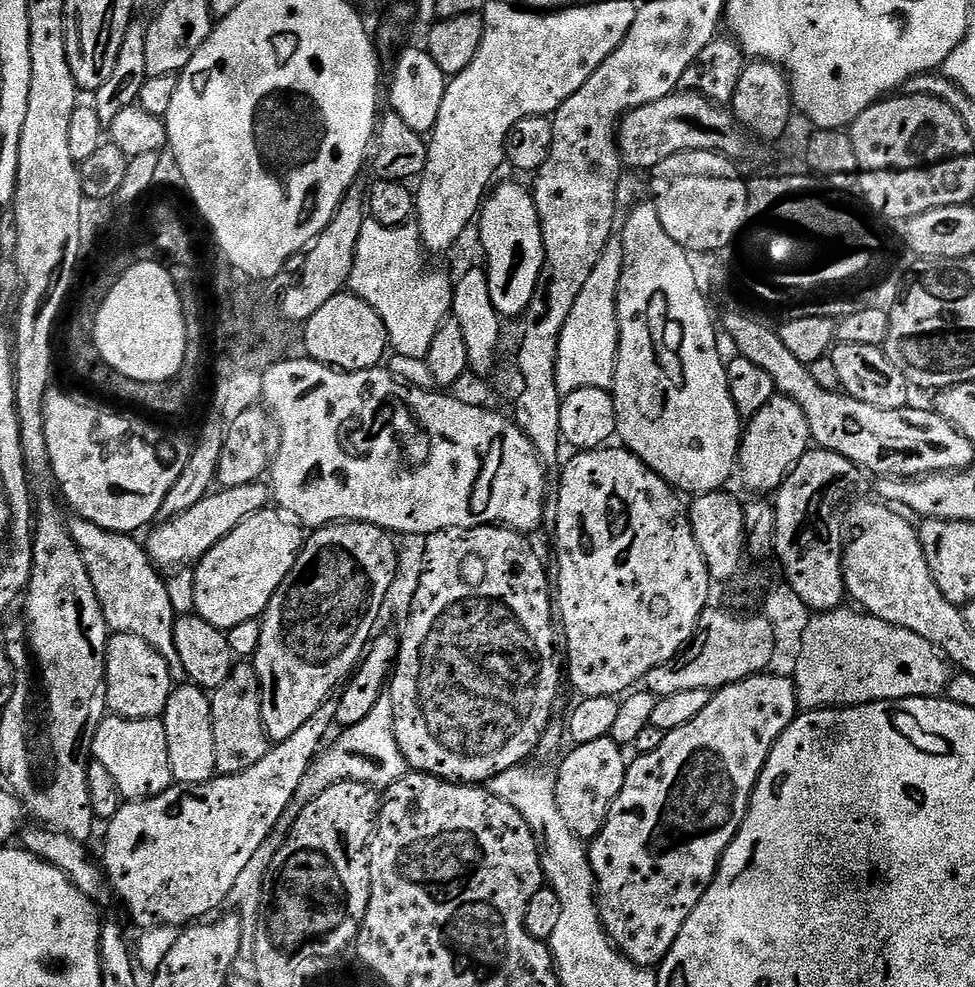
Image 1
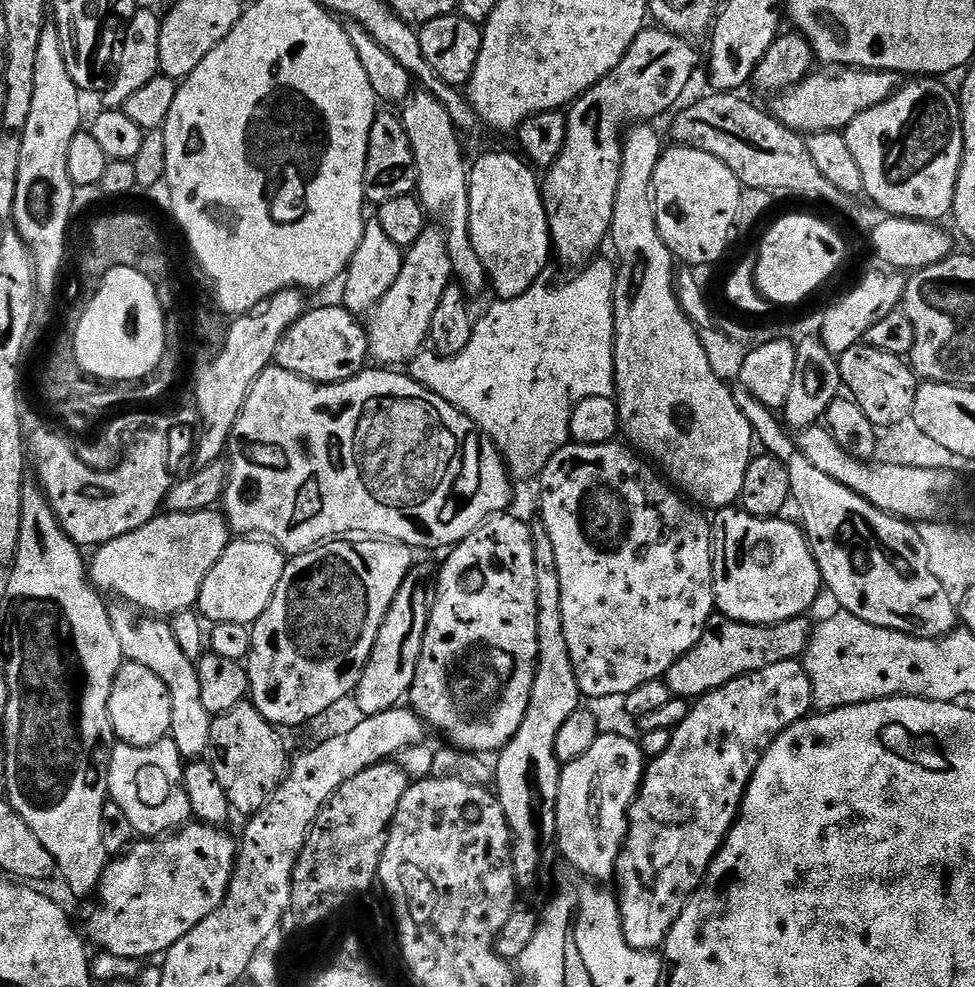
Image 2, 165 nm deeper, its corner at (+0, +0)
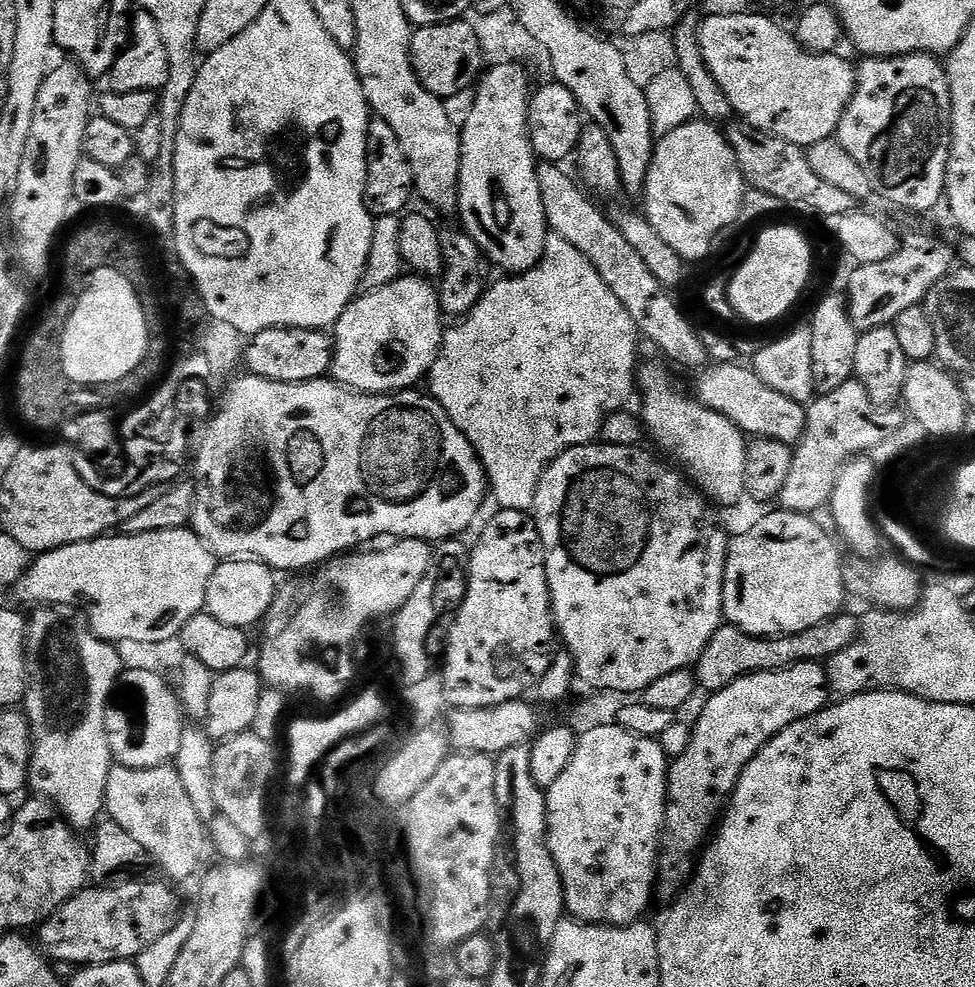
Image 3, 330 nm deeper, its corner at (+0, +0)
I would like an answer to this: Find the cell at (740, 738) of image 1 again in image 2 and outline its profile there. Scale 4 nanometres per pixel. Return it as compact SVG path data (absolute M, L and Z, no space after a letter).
M787 660L778 662L774 666L766 666L766 670L751 672L745 676L740 676L734 682L726 682L718 690L708 692L699 697L689 707L686 718L677 728L671 729L672 741L666 750L658 757L650 760L645 767L644 780L640 784L640 792L636 795L636 801L632 804L632 810L628 813L628 839L624 842L624 849L620 852L620 863L616 869L614 877L614 895L620 902L620 917L622 918L622 930L626 942L643 952L663 949L664 940L670 934L674 922L682 914L682 910L688 904L689 898L695 892L700 891L700 885L704 883L704 876L708 872L708 867L712 865L714 857L720 853L720 848L728 838L728 831L735 824L737 816L740 815L740 806L744 802L744 791L748 789L748 783L752 780L754 770L760 765L760 759L766 754L766 750L778 737L792 724L797 724L805 716L813 711L812 707L812 683L810 674L804 668L800 660Z

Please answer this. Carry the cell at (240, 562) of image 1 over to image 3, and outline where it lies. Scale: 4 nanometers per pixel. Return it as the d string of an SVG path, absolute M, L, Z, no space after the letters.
M228 558L223 562L217 563L214 574L210 578L210 586L206 590L205 609L218 622L226 622L226 626L238 626L239 628L251 629L251 624L256 624L267 617L270 606L274 602L278 591L276 584L277 573L268 564L263 564L260 560L251 558Z

